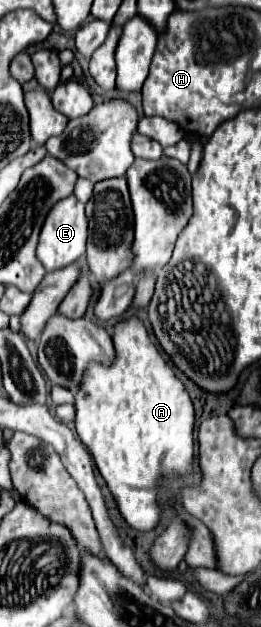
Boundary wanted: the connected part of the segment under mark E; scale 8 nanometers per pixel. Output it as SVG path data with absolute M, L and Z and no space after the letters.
M72 194L70 198L64 198L64 202L56 202L46 216L46 222L42 226L40 242L38 242L38 260L44 264L48 272L64 268L78 258L84 256L86 252L86 238L88 238L88 222L84 216L84 204L76 200Z

